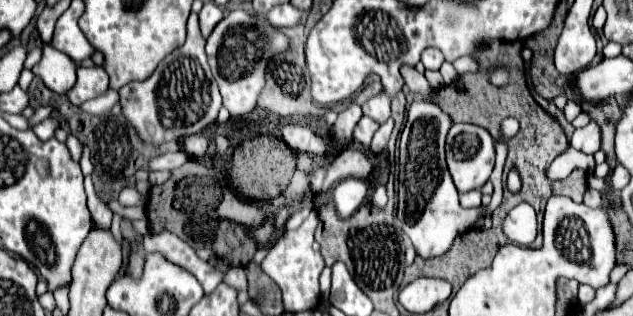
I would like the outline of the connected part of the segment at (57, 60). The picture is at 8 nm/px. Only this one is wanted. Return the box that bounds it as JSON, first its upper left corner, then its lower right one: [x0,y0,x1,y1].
[34,44,76,95]

